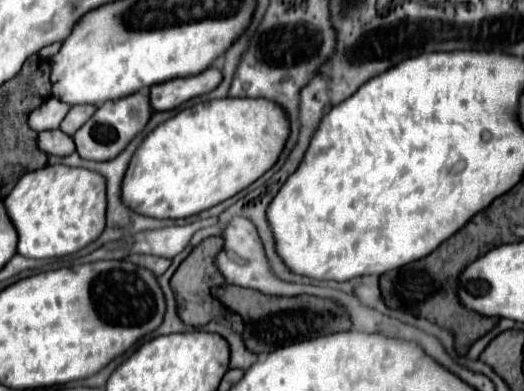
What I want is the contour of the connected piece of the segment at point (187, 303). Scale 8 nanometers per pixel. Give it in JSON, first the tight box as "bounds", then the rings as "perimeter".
{"bounds":[172,236,224,326],"perimeter":[[[222,236],[206,238],[190,252],[190,256],[180,264],[180,268],[172,276],[172,288],[178,298],[178,314],[190,326],[204,326],[210,320],[214,320],[216,316],[220,318],[220,302],[216,306],[216,298],[210,294],[210,288],[218,286],[218,268],[214,264],[214,260],[216,260],[218,252],[222,250],[222,244],[224,244]]]}

